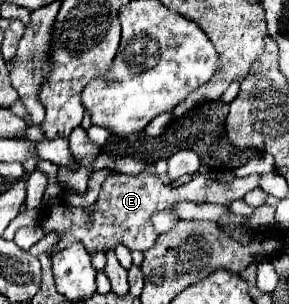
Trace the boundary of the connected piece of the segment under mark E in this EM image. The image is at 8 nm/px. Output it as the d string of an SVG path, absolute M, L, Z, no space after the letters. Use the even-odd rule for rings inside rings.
M145 171L139 175L109 173L101 185L101 193L95 203L95 213L83 213L81 207L57 203L41 213L41 225L45 227L45 233L55 229L61 235L61 241L49 253L57 253L59 249L73 245L75 241L81 241L89 253L115 249L119 243L123 243L131 251L145 251L157 239L157 233L155 229L151 229L151 221L149 221L149 217L155 211L167 209L177 201L195 201L195 203L205 201L205 203L227 205L233 199L241 199L247 191L257 189L259 181L261 181L261 175L249 175L249 177L235 177L233 183L221 185L217 181L207 183L205 175L193 175L189 183L181 187L169 187L169 185L163 185L157 175L145 173Z

